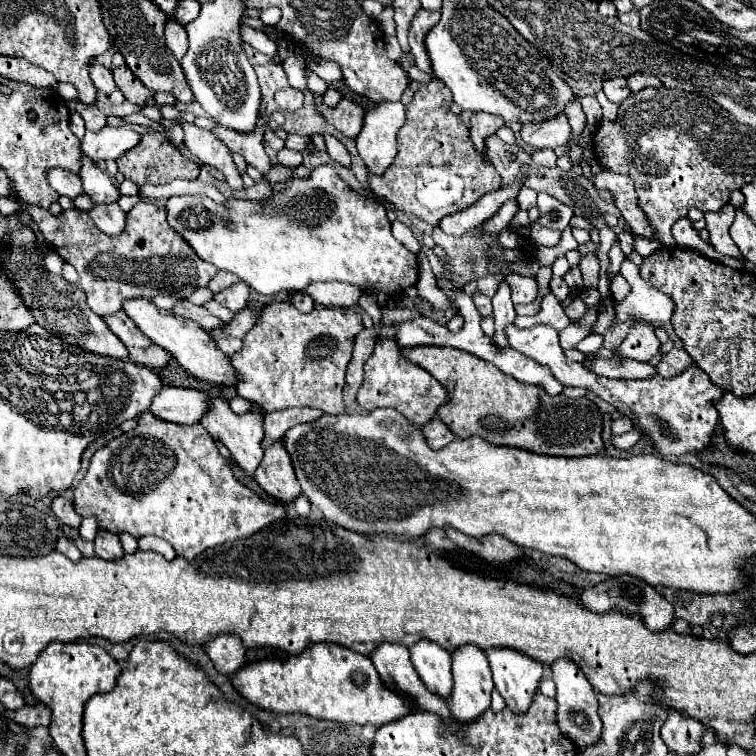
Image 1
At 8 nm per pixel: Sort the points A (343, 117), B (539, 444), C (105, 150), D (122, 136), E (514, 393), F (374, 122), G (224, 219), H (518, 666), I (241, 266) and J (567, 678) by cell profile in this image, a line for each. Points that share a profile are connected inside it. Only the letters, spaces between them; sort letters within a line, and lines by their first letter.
A
B E
C D
F
G I
H
J

